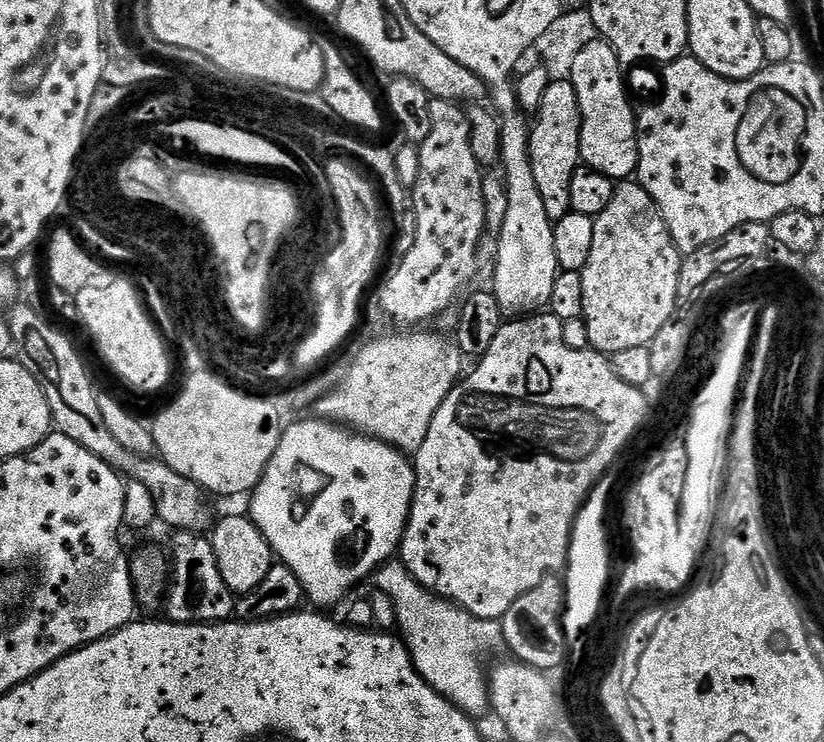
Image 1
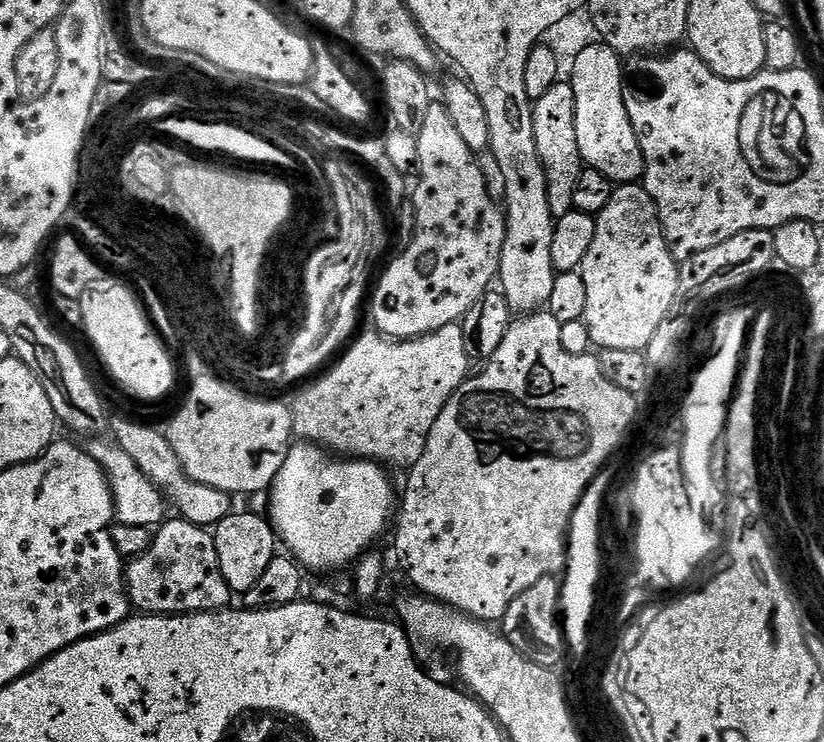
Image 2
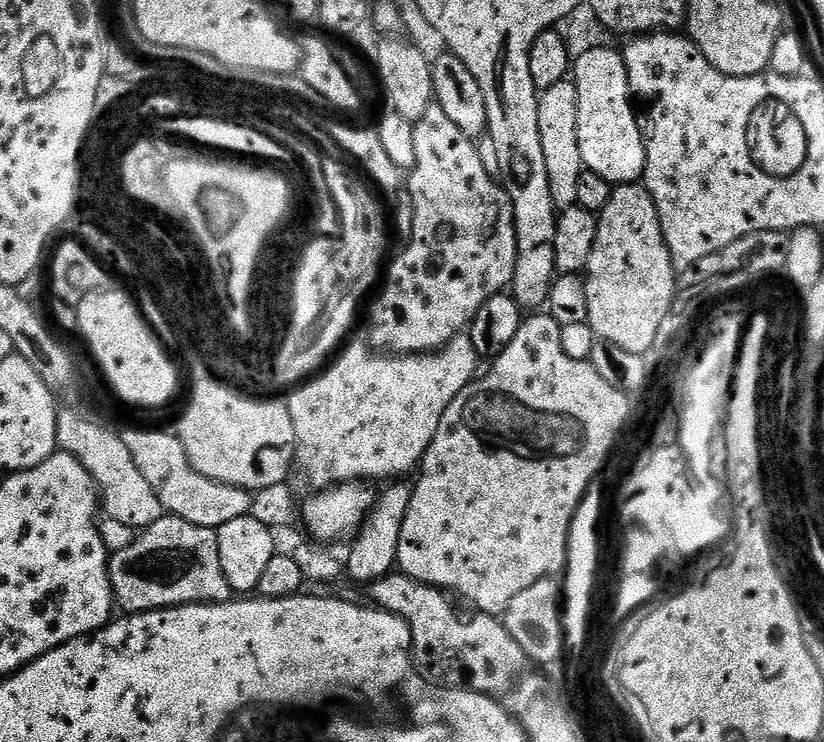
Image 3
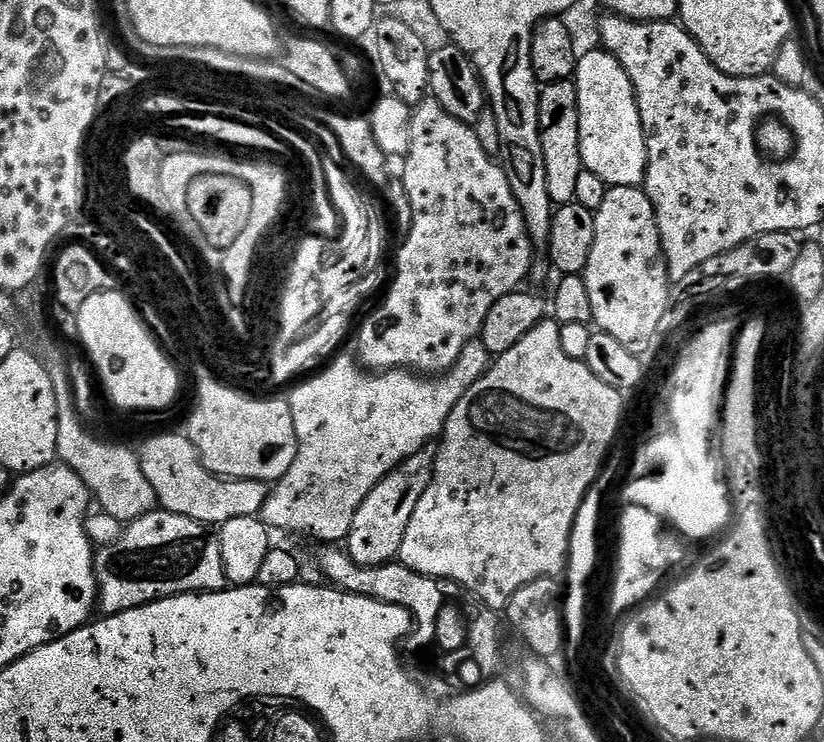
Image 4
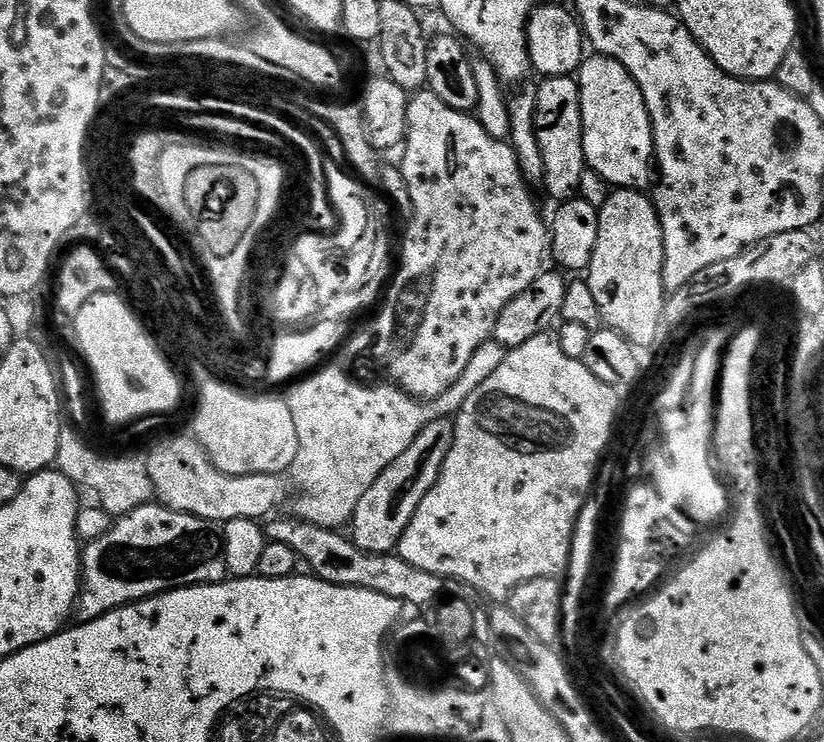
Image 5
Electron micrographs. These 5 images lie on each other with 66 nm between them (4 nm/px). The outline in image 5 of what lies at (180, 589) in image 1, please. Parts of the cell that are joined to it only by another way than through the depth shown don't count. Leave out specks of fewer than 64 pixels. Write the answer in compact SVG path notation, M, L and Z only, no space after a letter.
M151 502L119 517L102 538L83 545L82 583L74 616L82 624L94 622L116 608L149 600L175 588L220 584L227 579L221 529L213 521Z

